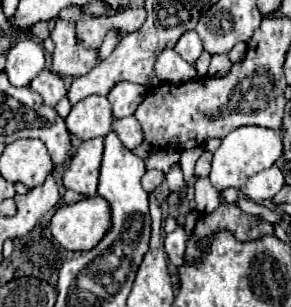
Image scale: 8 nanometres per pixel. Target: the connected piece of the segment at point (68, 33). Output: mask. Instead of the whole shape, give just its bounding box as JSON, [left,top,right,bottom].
[50,20,98,78]

